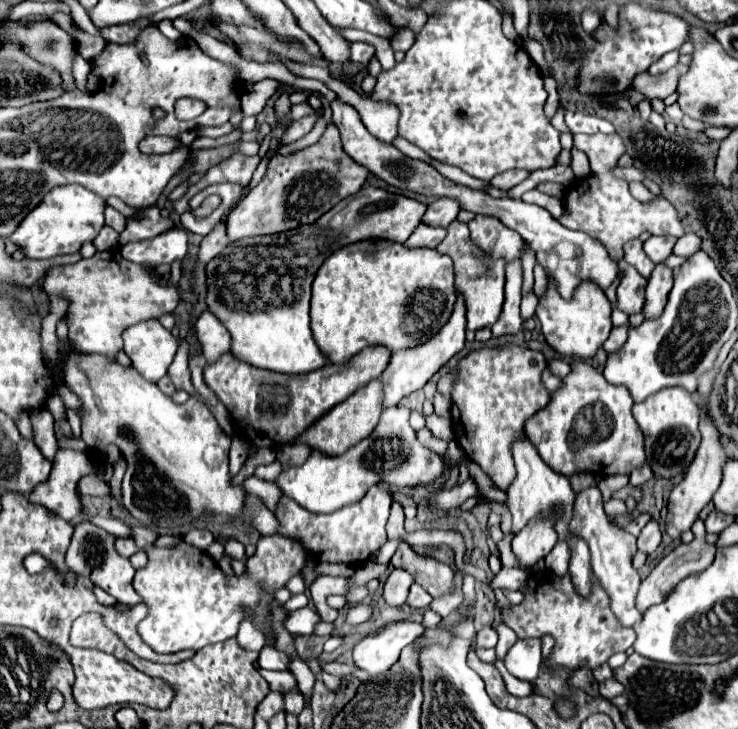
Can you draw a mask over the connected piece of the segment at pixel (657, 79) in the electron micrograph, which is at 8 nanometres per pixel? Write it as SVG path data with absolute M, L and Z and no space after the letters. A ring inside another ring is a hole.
M677 64L671 70L667 70L665 74L659 74L659 76L651 76L651 74L643 72L643 76L635 76L635 88L641 94L645 94L649 100L653 100L653 98L663 100L663 98L667 98L669 94L675 92L677 80L685 72L687 72L687 68L683 64Z

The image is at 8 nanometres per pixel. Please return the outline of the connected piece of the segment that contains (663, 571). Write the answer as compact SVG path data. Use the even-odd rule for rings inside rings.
M695 524L693 528L693 534L695 534L695 540L691 544L683 544L683 546L675 546L653 570L651 574L641 582L639 586L639 592L637 592L637 598L635 598L635 606L637 610L643 614L647 608L651 608L653 604L659 604L663 602L669 592L679 584L679 580L683 580L685 576L693 574L693 572L699 572L699 570L705 570L707 566L711 566L713 558L715 558L715 546L707 544L705 542L705 526L701 528L701 524Z

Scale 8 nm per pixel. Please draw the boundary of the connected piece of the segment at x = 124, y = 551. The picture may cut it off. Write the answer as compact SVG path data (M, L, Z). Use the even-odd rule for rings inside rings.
M117 538L117 548L119 548L121 556L127 556L127 558L131 558L131 556L133 556L135 552L139 552L139 550L147 550L147 548L139 548L139 546L135 544L135 540L131 540L131 538L127 538L127 540Z

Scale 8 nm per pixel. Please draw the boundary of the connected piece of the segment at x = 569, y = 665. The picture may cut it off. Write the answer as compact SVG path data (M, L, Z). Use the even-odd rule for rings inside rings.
M529 574L529 580L543 580L541 586L529 592L529 582L523 588L525 600L519 606L513 606L511 612L503 612L503 622L519 636L519 638L543 638L549 634L555 640L555 646L545 660L547 668L563 666L571 672L579 668L595 670L609 660L609 656L617 652L625 652L635 642L635 632L631 628L619 628L615 624L615 616L607 608L607 594L599 584L595 584L595 596L587 604L579 600L569 576L555 574Z

